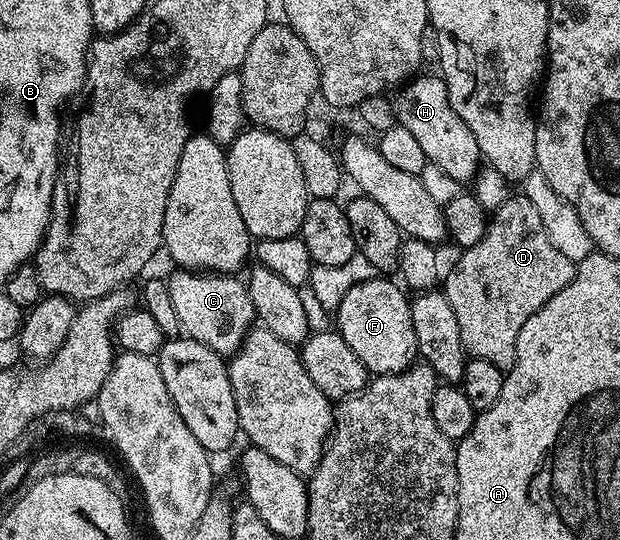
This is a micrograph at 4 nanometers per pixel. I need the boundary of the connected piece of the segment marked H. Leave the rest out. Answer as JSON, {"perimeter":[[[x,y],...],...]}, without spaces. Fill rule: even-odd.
{"perimeter":[[[422,73],[411,78],[397,92],[394,112],[398,118],[397,126],[408,129],[408,133],[416,137],[420,149],[424,149],[424,157],[429,166],[440,169],[460,185],[469,184],[477,176],[484,163],[480,145],[476,145],[476,137],[472,137],[472,129],[468,129],[468,125],[460,121],[460,113],[452,109],[446,96],[446,82],[443,81],[441,74]]]}

